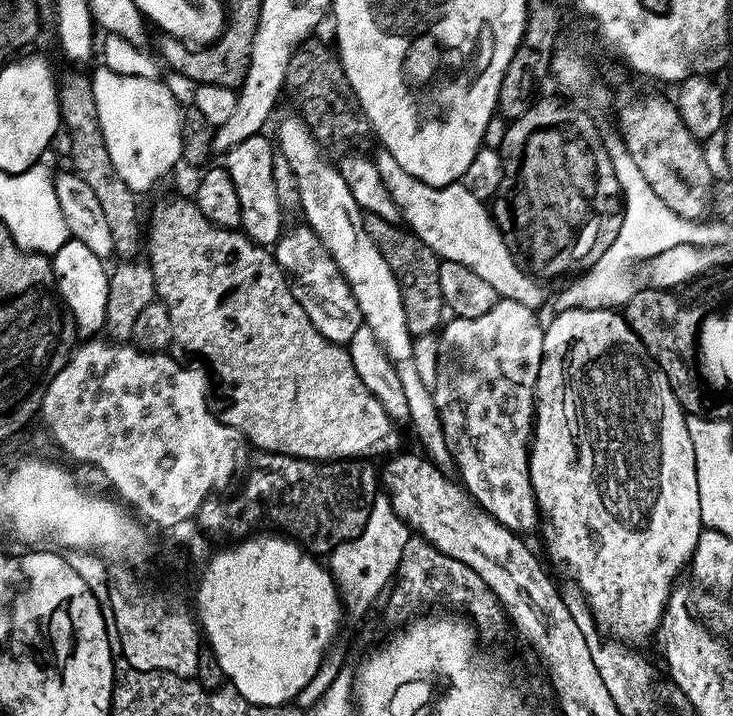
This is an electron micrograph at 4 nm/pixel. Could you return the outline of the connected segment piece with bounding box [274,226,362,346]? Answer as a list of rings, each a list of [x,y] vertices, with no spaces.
[[[307,226],[299,227],[292,228],[289,232],[287,229],[276,241],[274,255],[278,266],[288,277],[294,298],[298,298],[302,310],[306,310],[316,329],[330,342],[347,346],[350,338],[354,338],[354,334],[358,334],[362,326],[358,302],[354,302],[354,294],[342,270],[338,270],[334,258],[326,250],[324,243],[316,237],[314,230]]]

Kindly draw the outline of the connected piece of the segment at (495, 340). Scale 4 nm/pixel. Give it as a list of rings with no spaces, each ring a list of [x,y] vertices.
[[[503,298],[497,299],[486,314],[478,314],[478,318],[462,318],[461,316],[449,319],[443,325],[439,333],[436,345],[438,346],[438,366],[436,367],[436,385],[431,389],[432,397],[436,403],[436,409],[442,422],[442,430],[446,438],[446,446],[452,455],[452,464],[454,468],[460,471],[458,477],[465,493],[475,503],[479,504],[484,511],[495,518],[502,526],[506,526],[510,531],[517,534],[532,532],[536,528],[536,523],[541,523],[542,517],[539,508],[536,506],[534,490],[530,482],[530,470],[528,469],[528,453],[532,446],[532,433],[534,431],[534,421],[536,418],[536,383],[538,382],[538,370],[542,366],[542,346],[544,345],[545,325],[540,324],[540,320],[533,309],[522,306],[522,302],[514,302]]]

